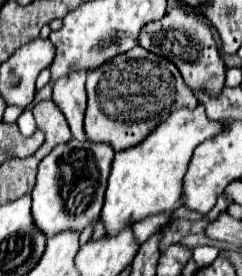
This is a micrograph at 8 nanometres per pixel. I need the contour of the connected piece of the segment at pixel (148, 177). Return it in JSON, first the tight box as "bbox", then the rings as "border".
{"bbox":[101,104,223,236],"border":[[[199,104],[195,110],[175,110],[165,122],[153,130],[151,138],[115,154],[109,186],[105,192],[105,204],[101,210],[101,222],[105,226],[105,236],[117,236],[123,228],[145,220],[147,216],[159,212],[175,212],[181,202],[183,176],[193,150],[219,134],[223,130],[221,122],[213,122],[205,116],[205,108]]]}

